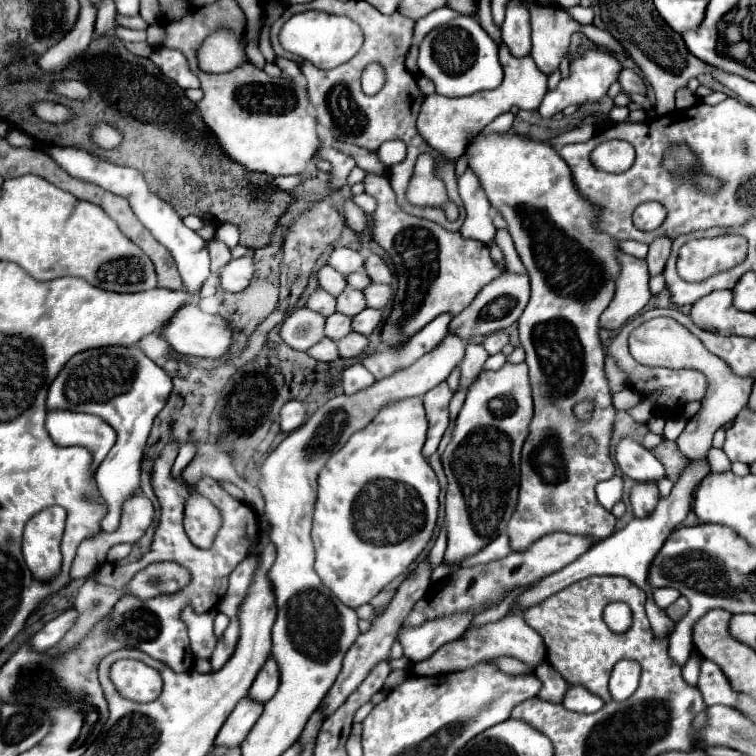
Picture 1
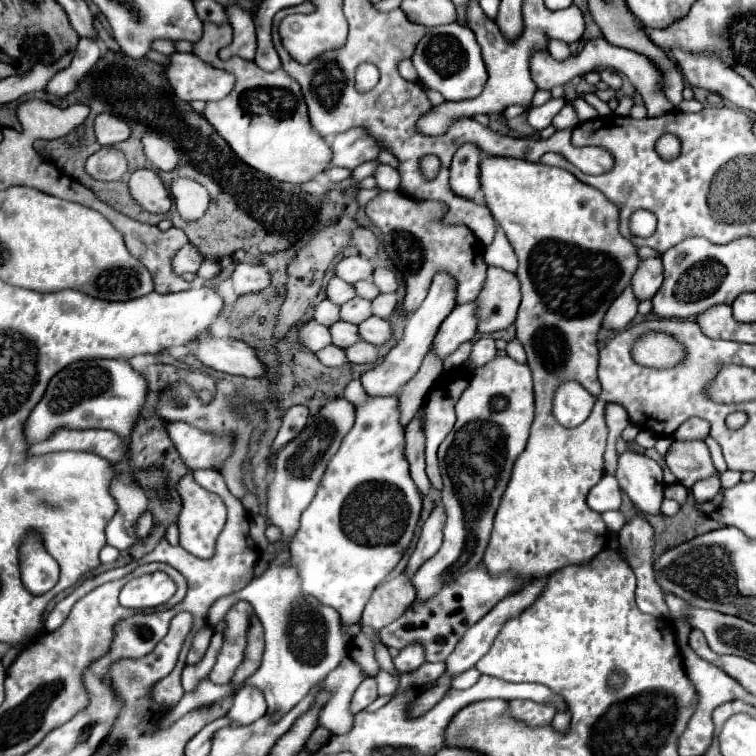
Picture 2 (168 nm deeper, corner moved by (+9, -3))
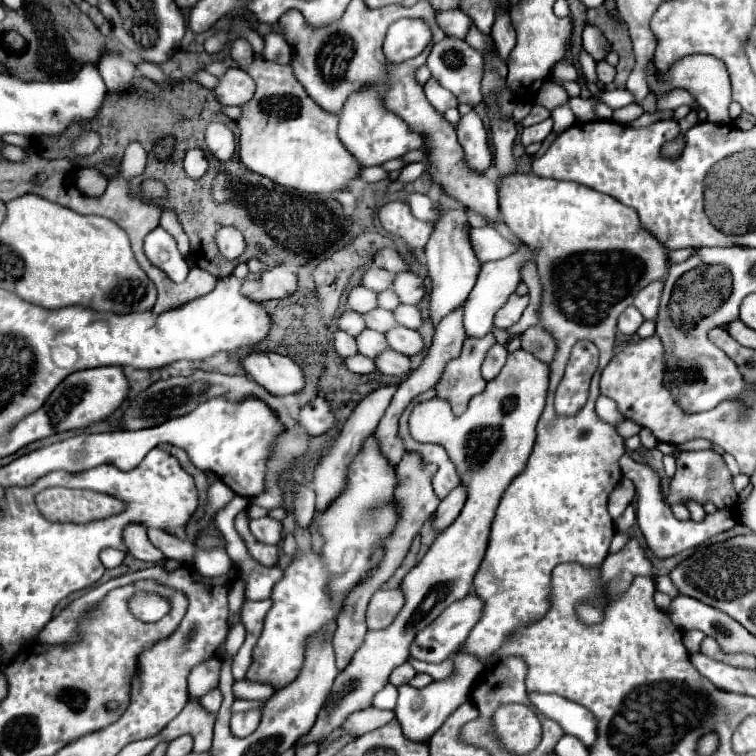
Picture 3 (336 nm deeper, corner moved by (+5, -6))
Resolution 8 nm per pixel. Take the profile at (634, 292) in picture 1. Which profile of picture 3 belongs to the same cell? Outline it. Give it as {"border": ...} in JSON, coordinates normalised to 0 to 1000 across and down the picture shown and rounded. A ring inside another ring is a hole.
{"border":[[[828,406],[828,411],[820,417],[817,422],[817,438],[825,440],[825,443],[839,443],[844,438],[844,433],[849,430],[849,417],[844,414],[841,406]]]}

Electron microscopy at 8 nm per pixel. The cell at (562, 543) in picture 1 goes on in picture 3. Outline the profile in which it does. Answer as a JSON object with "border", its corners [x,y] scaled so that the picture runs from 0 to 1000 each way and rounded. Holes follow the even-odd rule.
{"border":[[[619,784],[614,792],[601,795],[595,803],[590,803],[561,835],[556,835],[548,843],[548,851],[542,853],[542,866],[553,874],[563,874],[563,877],[585,877],[593,869],[598,869],[616,848],[616,843],[622,840],[624,829],[632,824],[632,819],[638,816],[638,792],[632,792],[630,784]]]}

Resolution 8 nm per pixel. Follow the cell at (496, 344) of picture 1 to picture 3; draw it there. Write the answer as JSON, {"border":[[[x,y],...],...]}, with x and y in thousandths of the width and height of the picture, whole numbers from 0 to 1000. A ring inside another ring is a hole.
{"border":[[[656,454],[653,459],[648,459],[648,464],[643,467],[643,475],[640,475],[640,480],[638,480],[638,496],[640,496],[643,504],[653,501],[653,499],[661,493],[661,488],[664,488],[667,480],[669,480],[669,472],[672,472],[669,459],[664,459],[664,456],[659,456],[659,454]]]}

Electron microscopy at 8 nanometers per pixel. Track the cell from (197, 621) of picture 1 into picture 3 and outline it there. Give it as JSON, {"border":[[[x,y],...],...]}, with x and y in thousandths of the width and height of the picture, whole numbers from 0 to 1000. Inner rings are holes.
{"border":[[[275,872],[272,877],[262,877],[257,888],[249,893],[249,914],[257,922],[267,922],[278,911],[288,906],[288,893],[291,893],[291,872]]]}

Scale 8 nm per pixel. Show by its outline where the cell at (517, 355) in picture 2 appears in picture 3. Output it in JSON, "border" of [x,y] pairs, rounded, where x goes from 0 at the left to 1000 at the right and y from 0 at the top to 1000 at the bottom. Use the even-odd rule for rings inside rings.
{"border":[[[706,430],[706,433],[696,435],[688,443],[688,448],[690,448],[690,462],[693,464],[704,467],[709,475],[714,475],[720,480],[730,478],[735,456],[733,456],[730,446],[722,446],[722,438],[714,430]]]}

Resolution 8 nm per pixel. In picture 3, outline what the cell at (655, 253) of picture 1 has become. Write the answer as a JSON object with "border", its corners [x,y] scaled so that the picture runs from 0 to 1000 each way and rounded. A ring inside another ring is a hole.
{"border":[[[865,372],[857,380],[852,380],[849,385],[844,385],[844,390],[839,396],[839,403],[852,417],[852,422],[868,422],[876,380],[878,380],[878,372]]]}

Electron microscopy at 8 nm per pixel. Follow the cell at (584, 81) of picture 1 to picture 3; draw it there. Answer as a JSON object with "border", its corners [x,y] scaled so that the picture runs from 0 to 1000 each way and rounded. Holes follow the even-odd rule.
{"border":[[[725,155],[722,160],[717,163],[709,163],[709,165],[701,165],[701,168],[693,168],[690,173],[690,192],[701,192],[701,189],[709,189],[709,187],[720,187],[720,181],[730,173],[730,155]]]}

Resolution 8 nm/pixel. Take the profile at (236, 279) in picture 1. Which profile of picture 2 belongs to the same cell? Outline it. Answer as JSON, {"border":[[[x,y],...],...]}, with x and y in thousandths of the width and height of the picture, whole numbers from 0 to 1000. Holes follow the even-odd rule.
{"border":[[[317,347],[307,360],[307,373],[310,373],[310,386],[315,392],[328,386],[344,386],[357,378],[357,357],[349,354],[347,349]]]}

